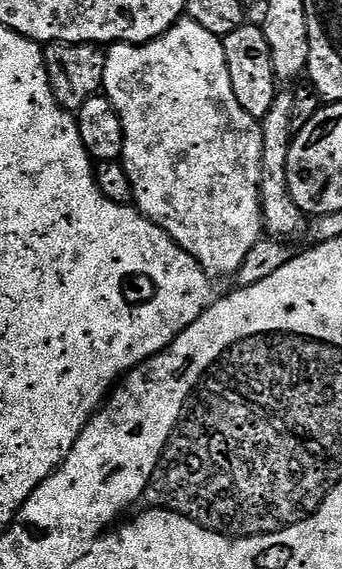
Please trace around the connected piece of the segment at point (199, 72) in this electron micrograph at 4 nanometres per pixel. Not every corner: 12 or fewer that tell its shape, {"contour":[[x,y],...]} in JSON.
{"contour":[[183,17],[106,51],[134,203],[206,274],[264,235],[262,124]]}

